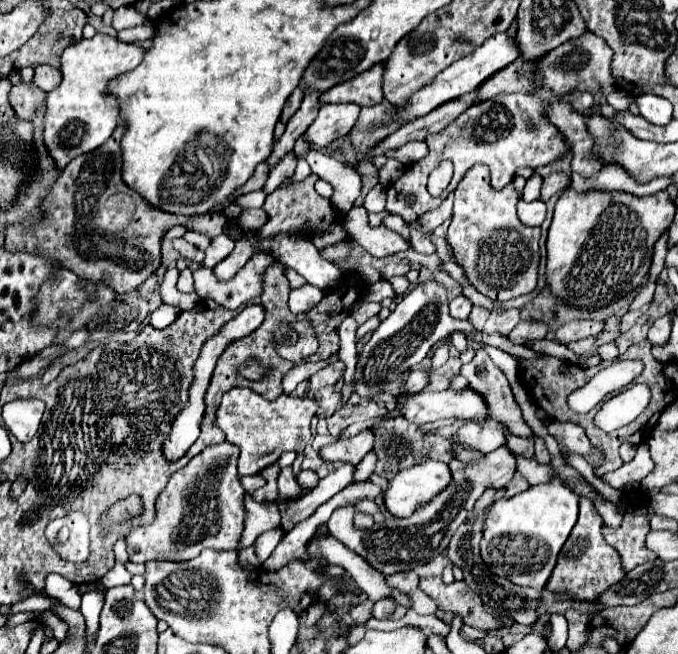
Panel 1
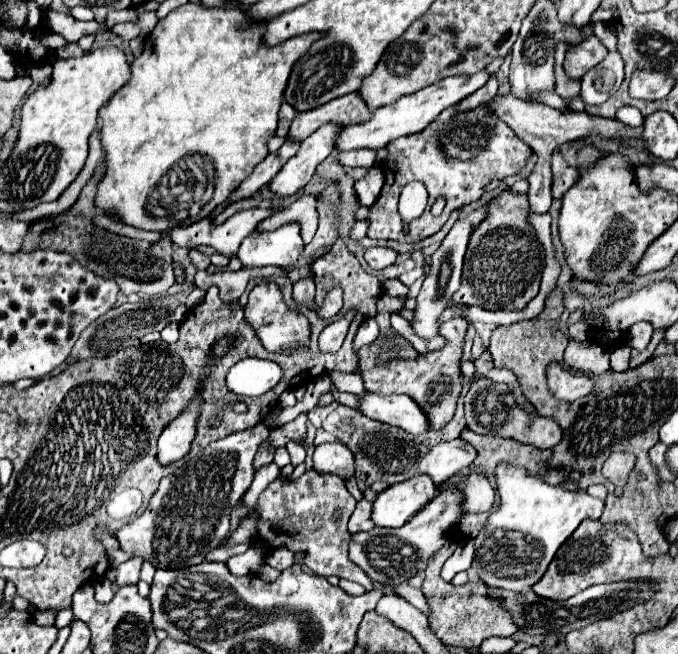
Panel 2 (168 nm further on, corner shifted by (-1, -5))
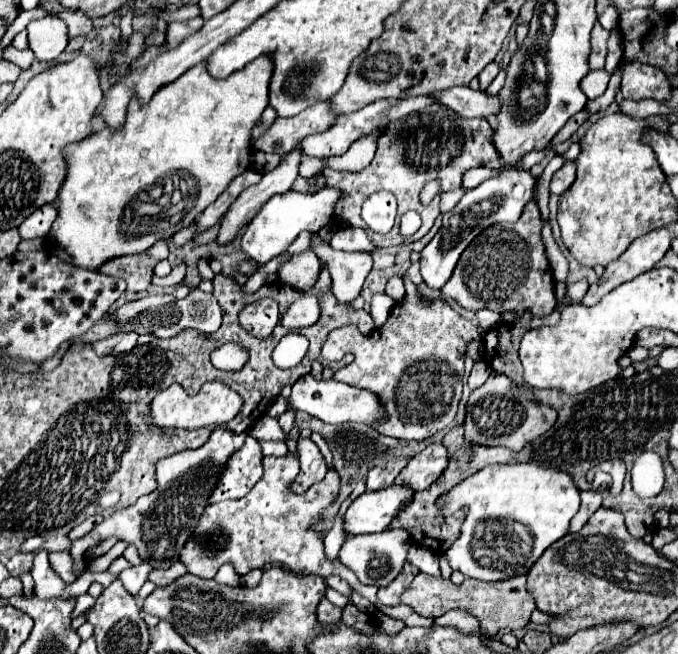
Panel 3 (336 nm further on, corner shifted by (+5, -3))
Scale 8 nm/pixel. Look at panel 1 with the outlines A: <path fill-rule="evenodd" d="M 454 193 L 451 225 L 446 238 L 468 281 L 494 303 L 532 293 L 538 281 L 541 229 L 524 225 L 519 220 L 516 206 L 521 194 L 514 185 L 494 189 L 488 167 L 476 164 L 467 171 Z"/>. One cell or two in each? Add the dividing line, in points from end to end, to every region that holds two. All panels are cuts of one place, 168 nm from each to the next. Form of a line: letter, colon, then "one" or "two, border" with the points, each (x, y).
A: one

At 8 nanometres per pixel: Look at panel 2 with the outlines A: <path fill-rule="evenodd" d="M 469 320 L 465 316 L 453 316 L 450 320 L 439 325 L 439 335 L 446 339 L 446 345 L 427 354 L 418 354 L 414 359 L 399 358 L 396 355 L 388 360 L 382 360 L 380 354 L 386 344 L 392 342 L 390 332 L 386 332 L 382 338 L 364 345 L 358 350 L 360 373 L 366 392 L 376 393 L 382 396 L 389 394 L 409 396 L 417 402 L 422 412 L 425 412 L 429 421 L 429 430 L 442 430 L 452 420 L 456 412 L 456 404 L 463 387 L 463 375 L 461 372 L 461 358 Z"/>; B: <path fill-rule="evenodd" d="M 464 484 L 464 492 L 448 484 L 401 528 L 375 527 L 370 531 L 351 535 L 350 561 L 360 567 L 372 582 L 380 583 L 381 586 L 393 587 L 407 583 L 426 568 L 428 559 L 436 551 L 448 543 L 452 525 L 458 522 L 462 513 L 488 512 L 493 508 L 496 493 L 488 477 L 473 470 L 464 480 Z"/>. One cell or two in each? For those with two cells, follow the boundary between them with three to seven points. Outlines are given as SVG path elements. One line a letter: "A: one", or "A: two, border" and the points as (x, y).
A: one
B: one

